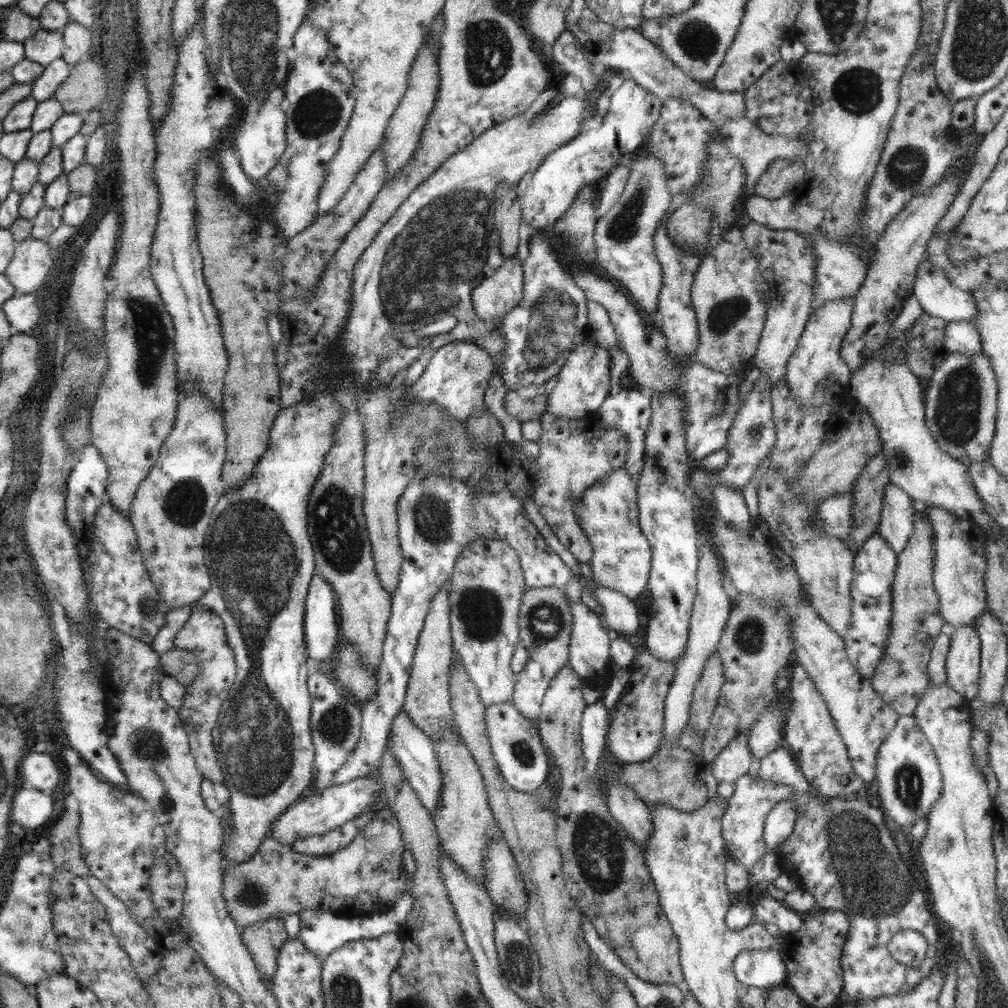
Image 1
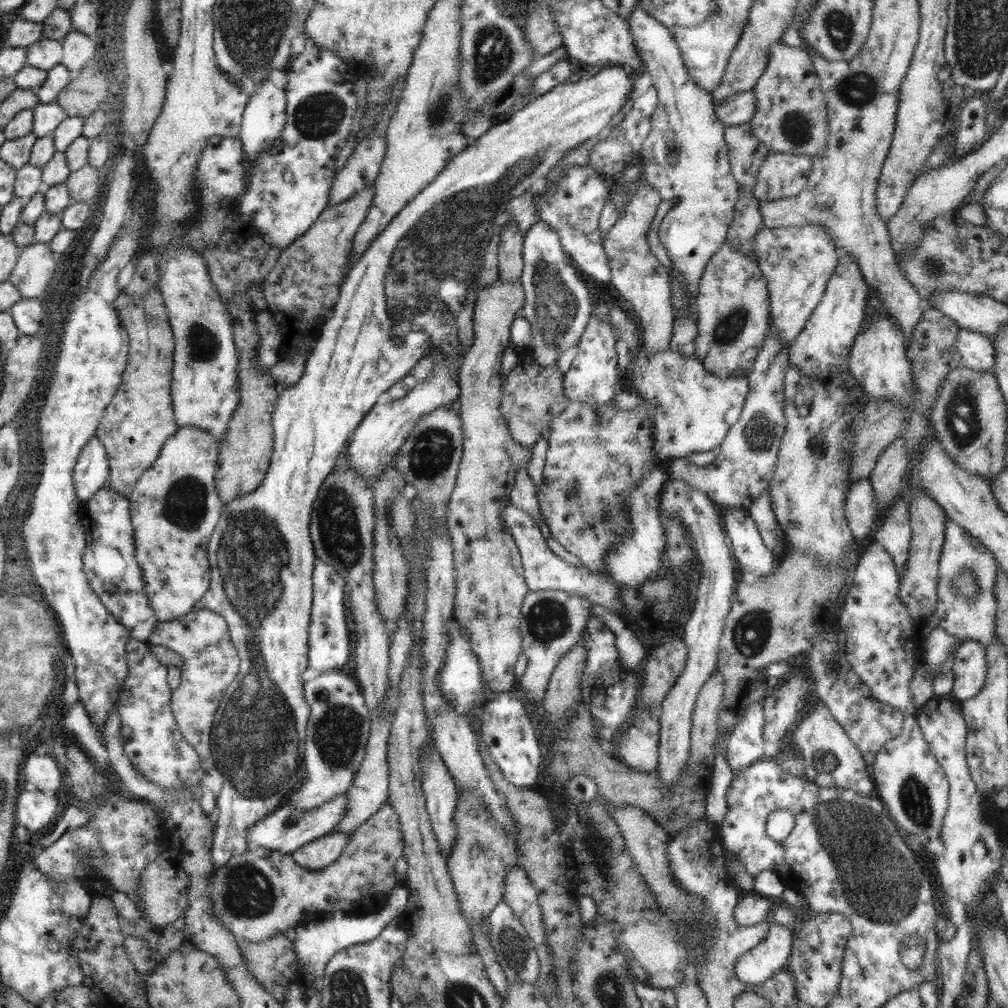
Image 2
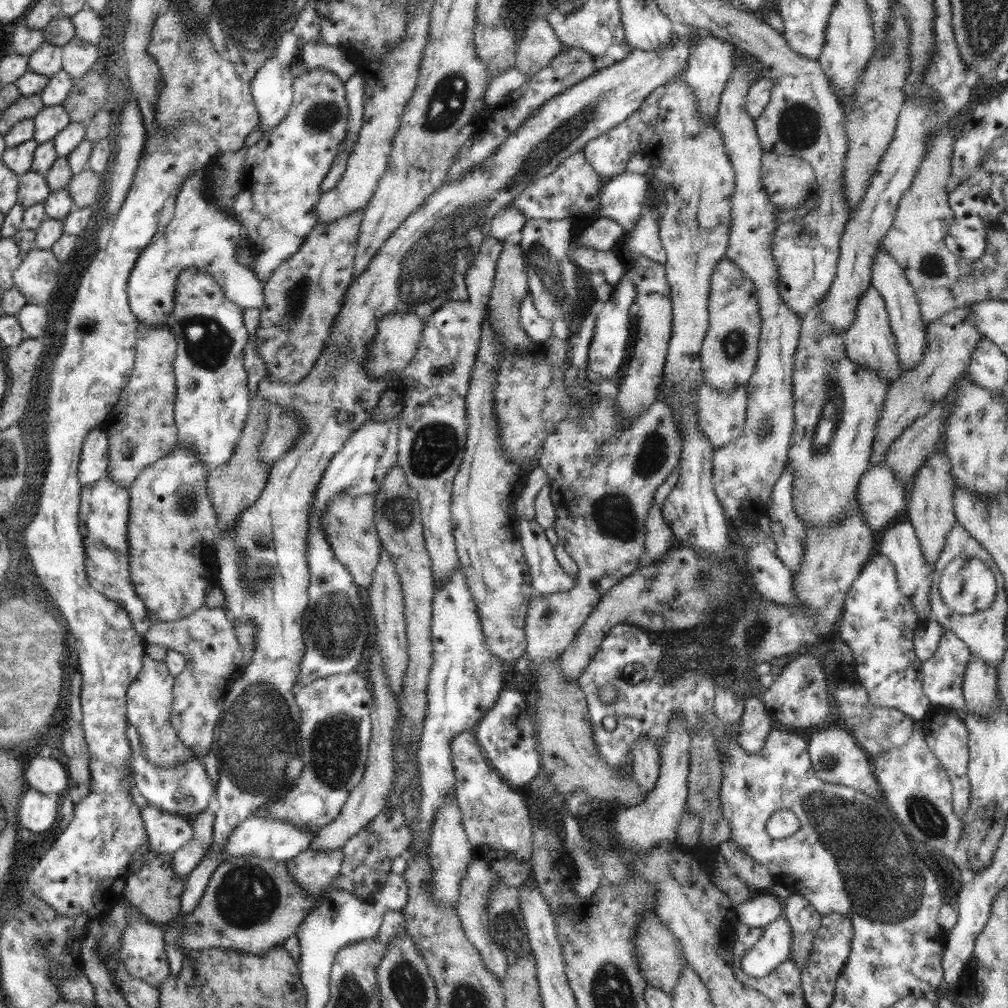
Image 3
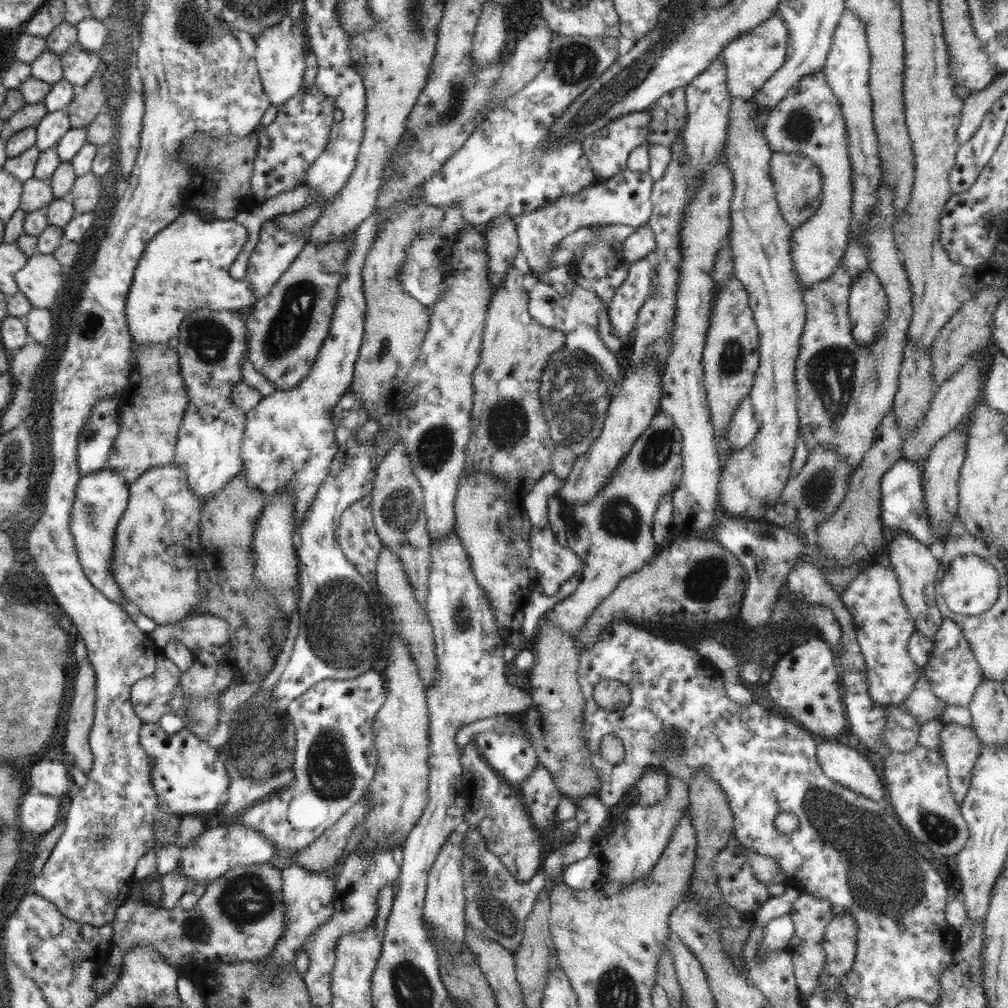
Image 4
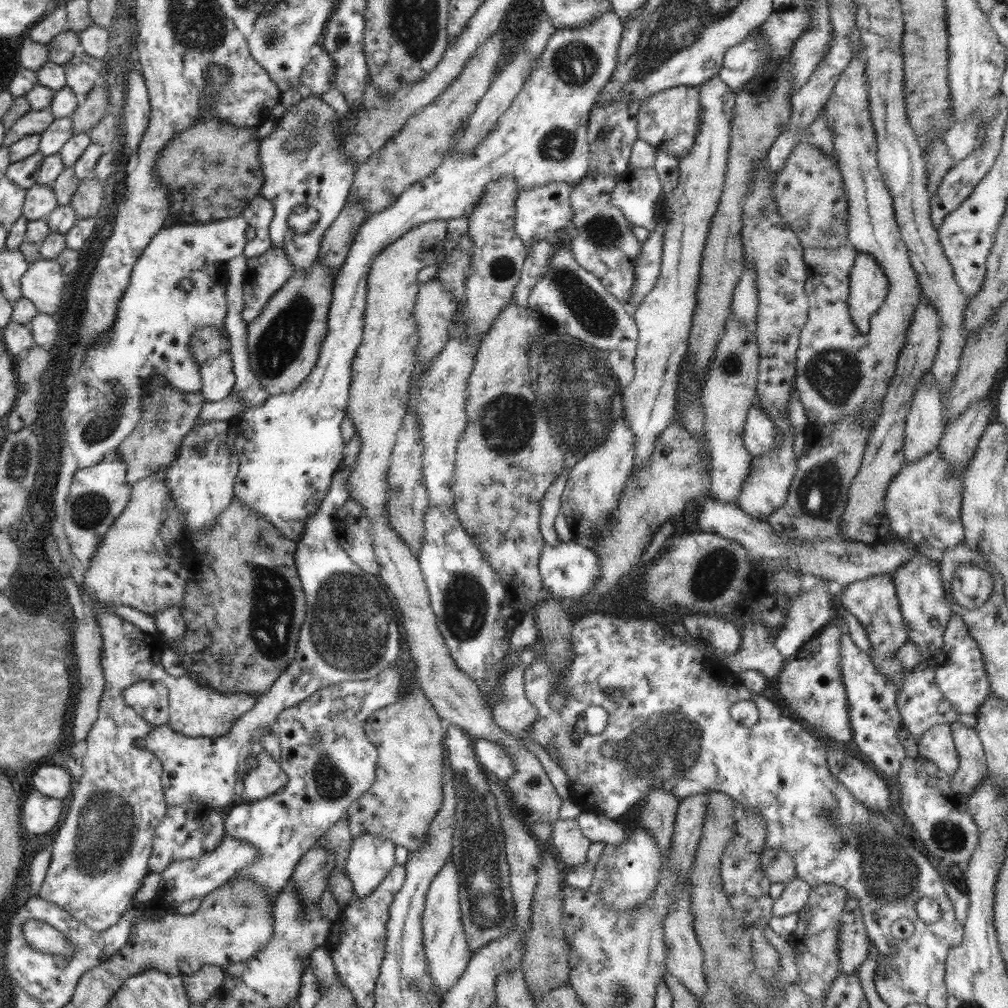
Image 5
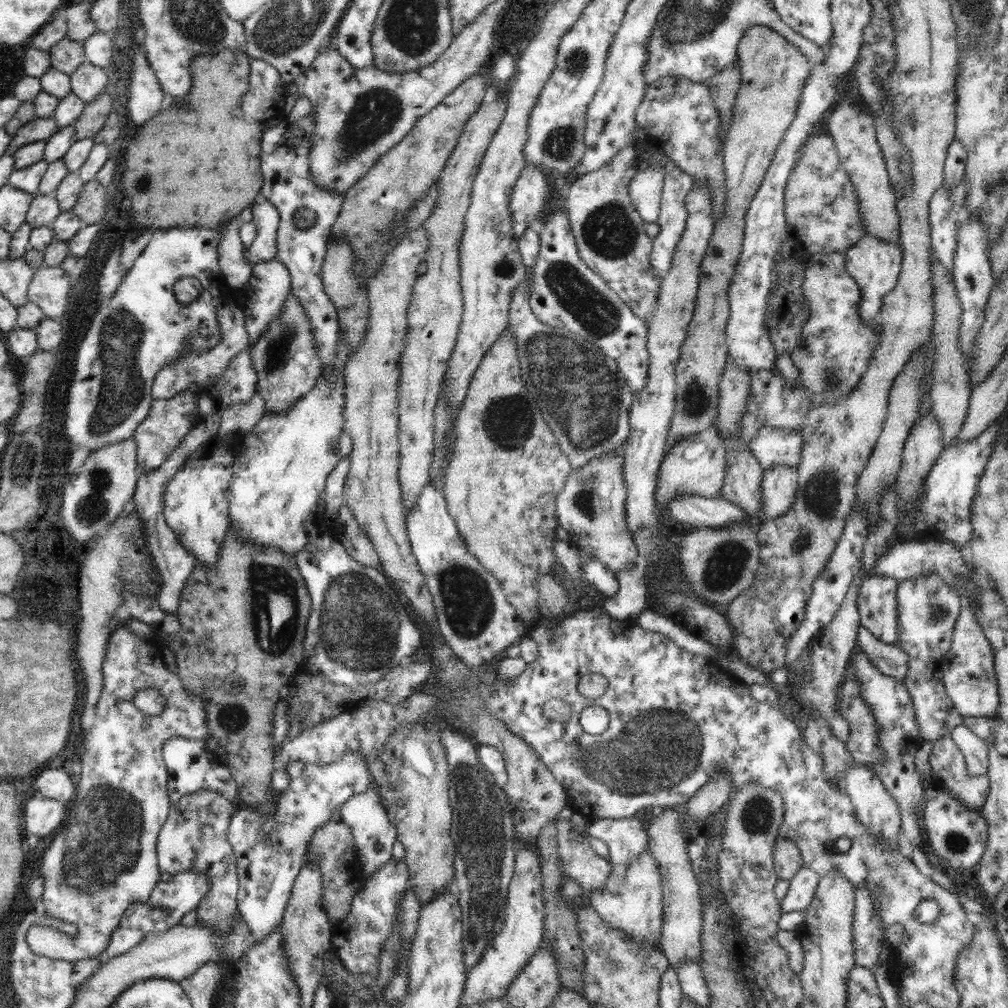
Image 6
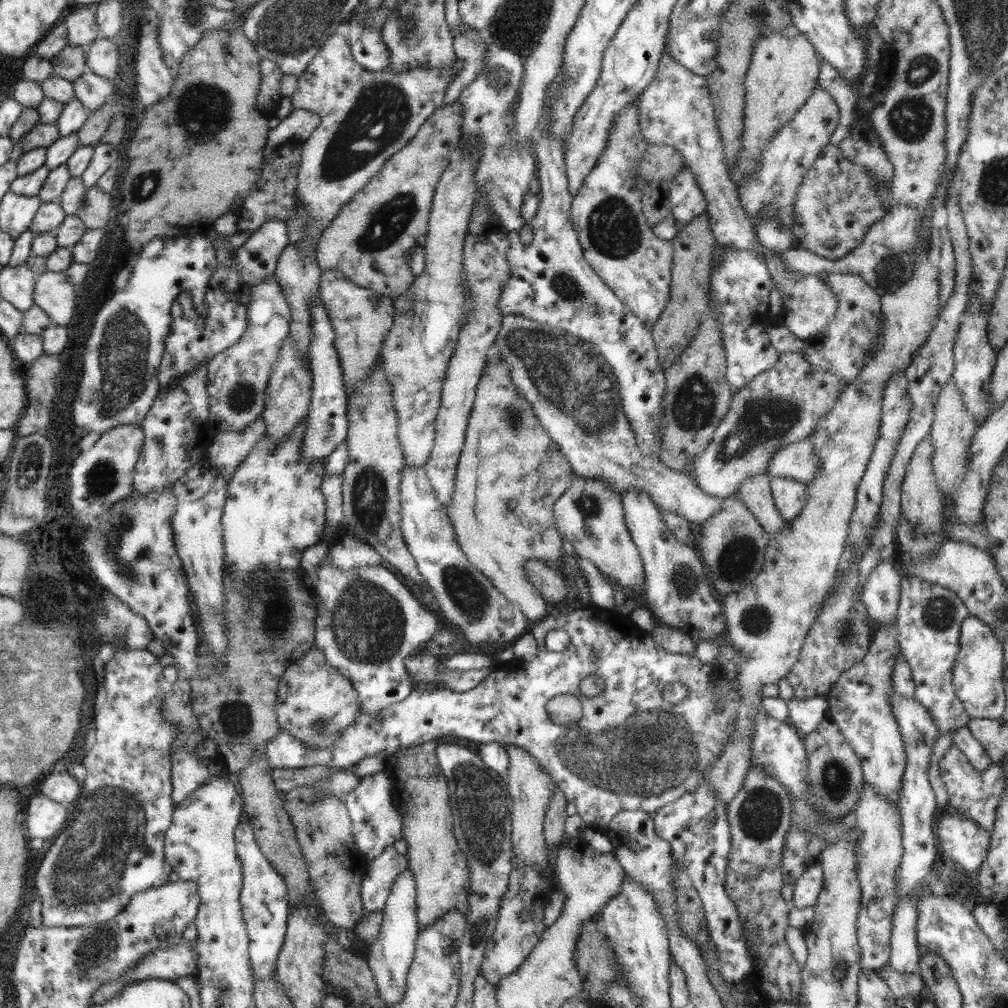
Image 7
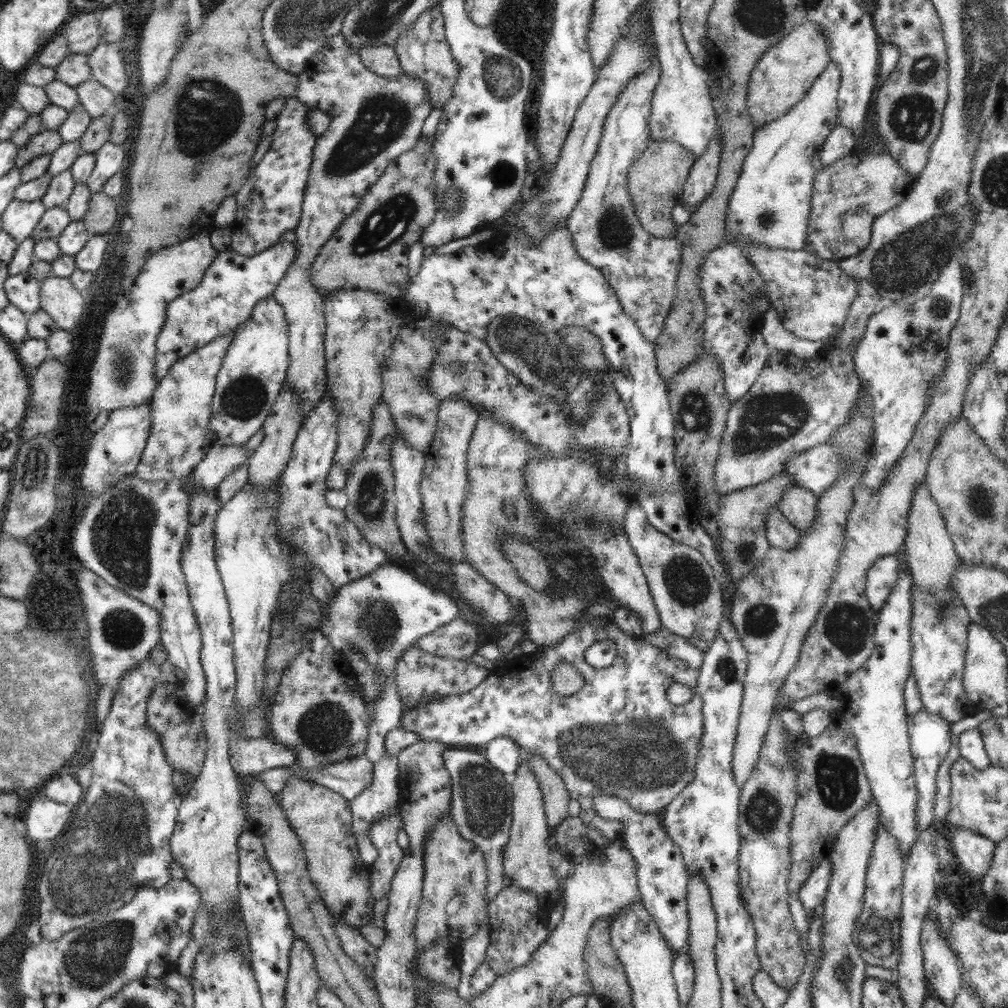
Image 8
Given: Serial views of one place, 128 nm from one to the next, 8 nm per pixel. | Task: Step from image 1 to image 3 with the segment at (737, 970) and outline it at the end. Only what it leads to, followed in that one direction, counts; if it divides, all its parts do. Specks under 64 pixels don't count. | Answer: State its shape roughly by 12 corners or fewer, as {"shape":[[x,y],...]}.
{"shape":[[778,917],[742,958],[748,977],[765,979],[789,960],[793,932]]}

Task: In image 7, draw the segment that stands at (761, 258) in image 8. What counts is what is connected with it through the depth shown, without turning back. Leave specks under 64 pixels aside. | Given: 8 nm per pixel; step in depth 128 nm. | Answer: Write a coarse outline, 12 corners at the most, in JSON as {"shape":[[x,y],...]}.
{"shape":[[664,50],[639,96],[649,145],[680,151],[714,238],[767,260],[784,324],[820,334],[838,301],[763,248],[729,177],[708,78]]}

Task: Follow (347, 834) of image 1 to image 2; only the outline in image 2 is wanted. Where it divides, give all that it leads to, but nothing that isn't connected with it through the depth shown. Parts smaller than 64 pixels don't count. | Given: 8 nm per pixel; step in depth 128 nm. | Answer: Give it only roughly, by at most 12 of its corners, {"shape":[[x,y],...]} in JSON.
{"shape":[[330,832],[297,848],[292,858],[312,871],[342,854],[349,836]]}

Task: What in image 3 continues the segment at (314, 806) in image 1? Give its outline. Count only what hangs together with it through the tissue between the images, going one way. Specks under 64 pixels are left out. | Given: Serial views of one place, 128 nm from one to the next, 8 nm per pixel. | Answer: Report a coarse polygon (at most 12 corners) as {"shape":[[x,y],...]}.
{"shape":[[258,814],[223,843],[224,861],[261,856],[288,862],[314,833]]}

